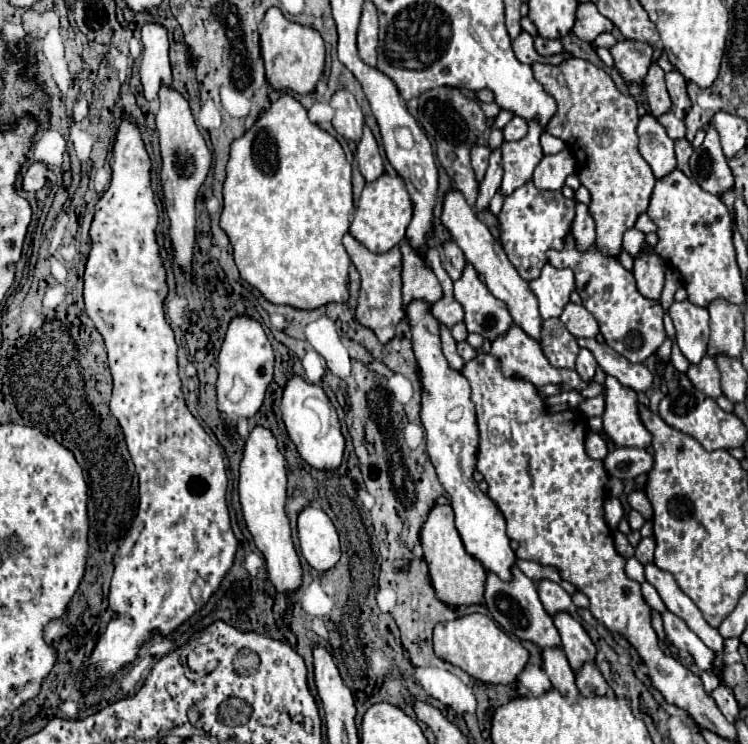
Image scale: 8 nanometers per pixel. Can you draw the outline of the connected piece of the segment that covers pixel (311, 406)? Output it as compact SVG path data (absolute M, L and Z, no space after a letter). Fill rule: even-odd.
M293 376L283 390L281 414L291 442L295 444L297 452L307 464L311 464L317 470L333 470L341 464L345 440L337 420L337 412L321 386L311 384L301 376Z

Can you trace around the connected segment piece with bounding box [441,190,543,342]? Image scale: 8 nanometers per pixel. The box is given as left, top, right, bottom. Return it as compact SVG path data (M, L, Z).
M451 190L445 196L445 204L443 204L443 216L441 216L445 228L451 232L451 238L457 242L457 246L463 250L467 262L483 276L489 292L503 300L513 316L513 322L527 332L527 336L531 336L533 340L541 342L541 324L543 318L539 316L539 308L537 308L537 298L535 294L529 290L529 282L523 280L517 270L513 268L513 264L509 262L509 258L505 256L501 244L491 236L491 232L487 230L487 226L483 222L477 220L473 208L465 202L463 194L459 190Z

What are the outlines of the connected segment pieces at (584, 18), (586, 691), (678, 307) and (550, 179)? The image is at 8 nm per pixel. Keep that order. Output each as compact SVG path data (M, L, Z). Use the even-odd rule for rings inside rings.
M583 2L577 6L577 20L575 20L573 32L581 40L593 42L599 34L611 32L611 28L613 28L613 22L607 20L605 16L601 16L593 2Z
M585 662L585 666L575 672L575 684L581 696L603 696L609 692L609 684L605 682L597 666L591 662Z
M673 302L669 316L677 330L677 346L689 364L697 364L707 354L709 312L691 302Z
M569 150L543 156L543 160L537 164L533 182L541 190L559 190L565 184L565 178L573 174L577 168L577 162Z

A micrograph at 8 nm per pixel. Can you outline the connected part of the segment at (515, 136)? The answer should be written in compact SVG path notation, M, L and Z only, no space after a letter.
M515 116L515 118L503 128L503 134L505 134L505 140L507 140L507 142L511 142L511 140L521 140L521 138L527 134L527 122L525 122L525 118Z

